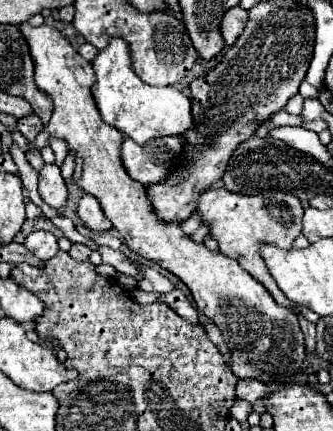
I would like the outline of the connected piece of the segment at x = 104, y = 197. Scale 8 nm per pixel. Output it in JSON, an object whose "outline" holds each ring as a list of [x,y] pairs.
{"outline":[[[25,22],[17,28],[25,36],[37,68],[35,84],[55,106],[49,124],[37,134],[35,146],[47,146],[51,134],[67,142],[69,152],[75,156],[73,182],[99,200],[105,216],[135,254],[169,270],[191,290],[197,308],[221,330],[231,352],[229,368],[237,378],[253,378],[269,386],[287,386],[305,360],[297,314],[291,308],[279,306],[273,296],[237,264],[237,260],[227,258],[221,252],[211,252],[205,244],[195,244],[183,234],[181,224],[169,224],[155,218],[153,210],[149,210],[149,198],[145,198],[145,186],[131,180],[121,166],[119,148],[123,134],[103,122],[97,104],[93,102],[93,94],[89,94],[89,86],[93,86],[91,62],[87,62],[53,26],[31,26]]]}

